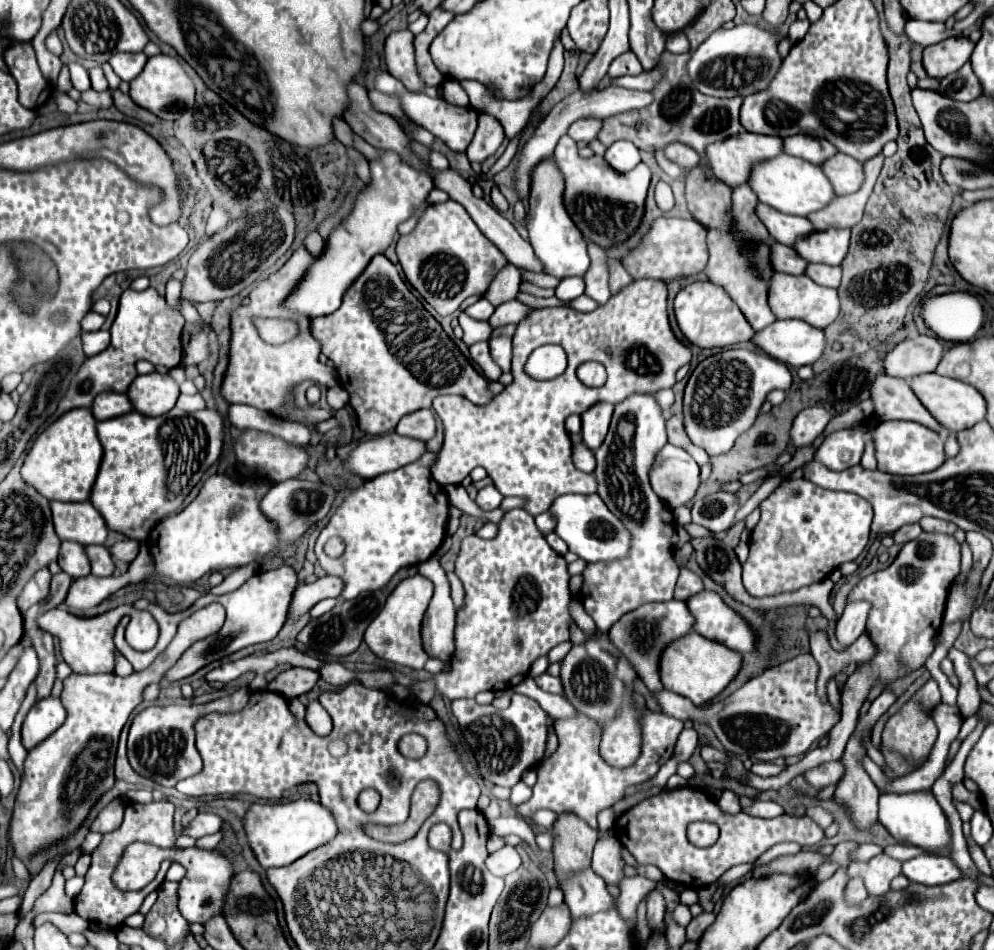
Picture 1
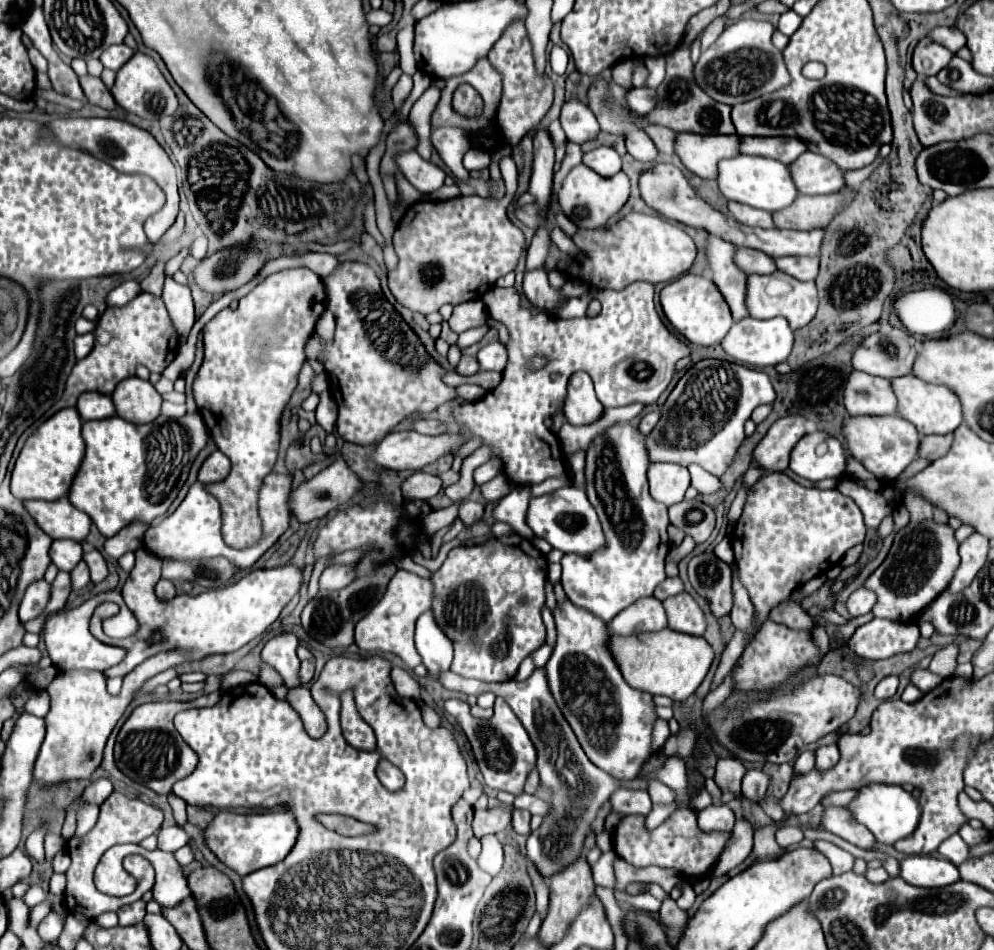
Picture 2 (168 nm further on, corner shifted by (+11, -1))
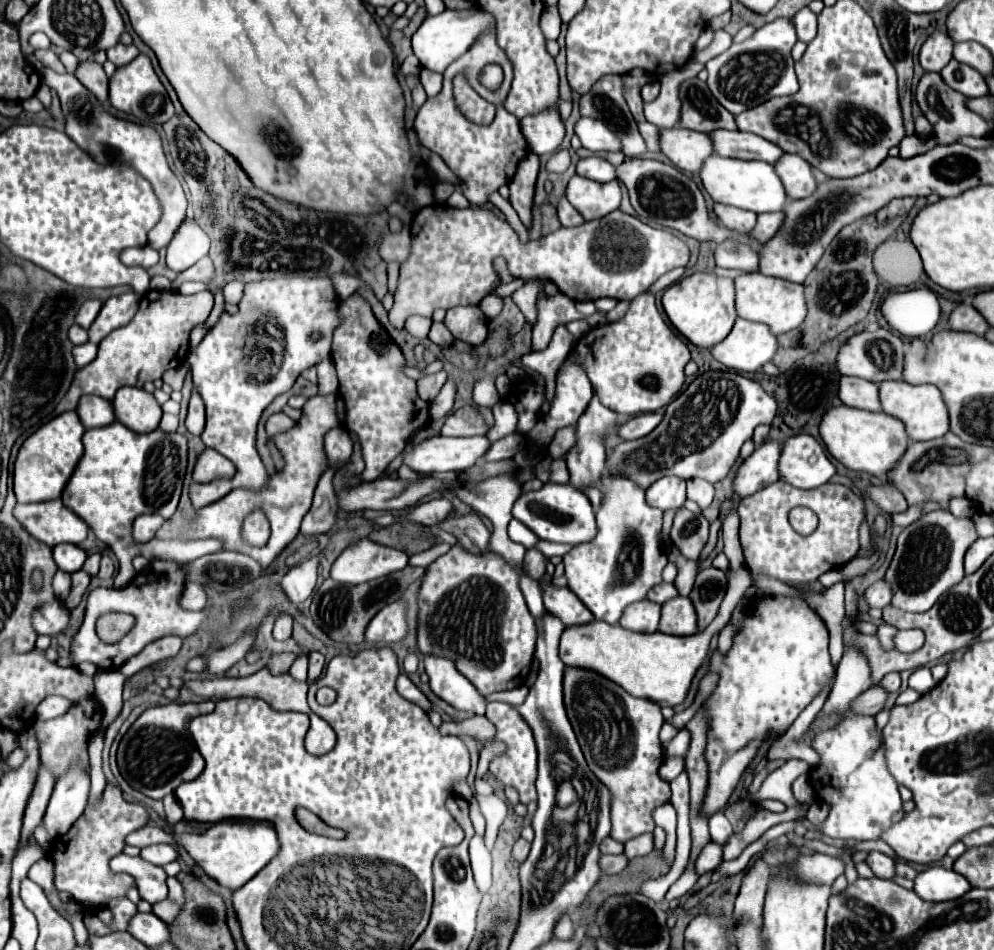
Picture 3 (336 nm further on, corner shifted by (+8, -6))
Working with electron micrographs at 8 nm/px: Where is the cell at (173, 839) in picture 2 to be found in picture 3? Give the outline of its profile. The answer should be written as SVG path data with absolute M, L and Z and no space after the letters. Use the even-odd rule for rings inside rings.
M154 844L154 846L142 848L140 856L144 856L144 860L148 860L148 862L152 862L156 866L164 866L164 864L176 860L178 858L178 852L170 844Z

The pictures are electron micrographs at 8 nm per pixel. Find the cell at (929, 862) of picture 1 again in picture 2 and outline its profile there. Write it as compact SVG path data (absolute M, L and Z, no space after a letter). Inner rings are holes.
M911 855L903 859L901 877L915 887L943 887L961 879L957 867L951 861L929 855Z

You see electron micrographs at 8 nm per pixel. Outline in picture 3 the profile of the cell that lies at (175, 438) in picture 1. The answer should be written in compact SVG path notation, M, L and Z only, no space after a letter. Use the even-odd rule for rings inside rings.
M112 422L102 428L90 428L84 432L84 456L80 458L68 486L64 488L62 502L72 508L88 526L94 530L96 538L112 548L120 568L114 578L114 588L124 588L136 576L132 558L144 556L148 560L176 560L188 564L204 554L222 548L218 540L150 540L146 544L132 542L132 522L140 514L160 514L170 518L178 506L182 482L188 464L188 440L178 432L162 432L160 428L148 434L136 434Z

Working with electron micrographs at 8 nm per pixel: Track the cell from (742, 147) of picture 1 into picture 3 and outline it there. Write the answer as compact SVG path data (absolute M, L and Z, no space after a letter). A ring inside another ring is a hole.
M668 128L660 136L662 152L670 162L690 174L698 174L704 160L714 154L714 142L708 134L688 128Z

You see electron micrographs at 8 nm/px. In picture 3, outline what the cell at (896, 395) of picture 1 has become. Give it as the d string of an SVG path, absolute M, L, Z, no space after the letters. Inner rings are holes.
M842 376L838 396L846 406L868 410L868 412L882 412L878 388L880 388L878 384L868 382L864 378Z

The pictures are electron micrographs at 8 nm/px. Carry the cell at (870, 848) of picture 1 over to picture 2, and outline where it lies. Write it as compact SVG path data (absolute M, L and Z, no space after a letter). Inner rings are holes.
M815 841L815 849L821 851L829 861L831 861L831 867L833 867L833 875L841 875L841 873L847 873L851 871L853 867L853 855L839 849L837 845L829 843L829 841Z

